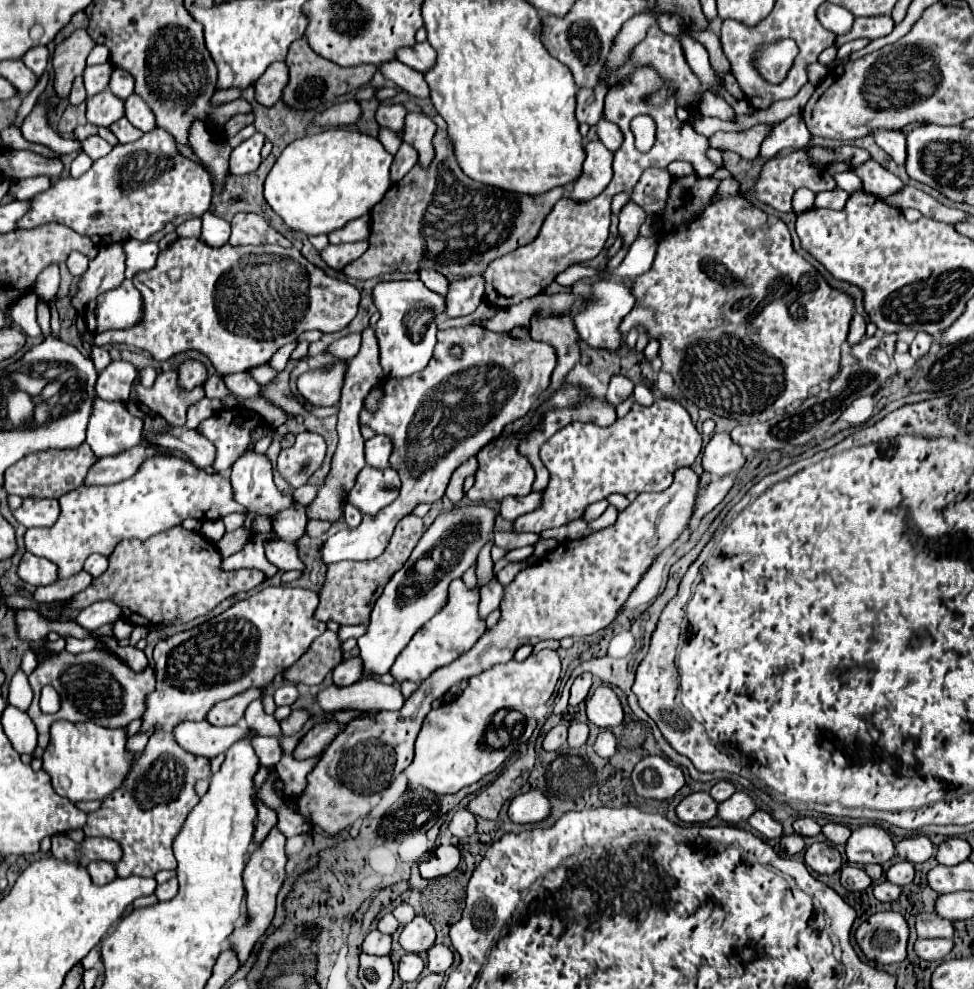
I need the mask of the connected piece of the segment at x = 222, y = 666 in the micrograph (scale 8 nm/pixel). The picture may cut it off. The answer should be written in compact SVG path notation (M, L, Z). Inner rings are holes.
M268 585L254 593L248 599L234 603L224 613L214 619L196 625L188 631L180 631L168 639L162 639L154 647L154 669L156 669L156 689L146 697L146 711L142 715L140 731L146 733L152 727L174 729L184 721L202 721L210 707L218 701L230 699L250 687L266 687L272 679L296 663L312 645L316 637L326 631L326 623L314 617L318 607L318 595L308 589L290 587L290 585Z

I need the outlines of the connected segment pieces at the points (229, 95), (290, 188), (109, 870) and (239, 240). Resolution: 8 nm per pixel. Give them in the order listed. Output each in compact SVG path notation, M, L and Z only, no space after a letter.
M228 87L228 89L218 89L214 93L214 103L224 103L224 101L234 101L240 97L240 89L238 87Z
M328 129L306 135L290 143L276 159L264 181L264 197L290 229L306 235L328 235L348 221L368 215L382 201L392 185L392 159L376 137L360 131Z
M90 861L88 873L94 879L94 883L98 883L98 885L106 885L106 883L110 883L110 881L116 879L114 865L110 865L106 861Z
M238 213L232 219L232 243L234 245L282 245L290 247L292 243L278 233L262 215L256 213Z

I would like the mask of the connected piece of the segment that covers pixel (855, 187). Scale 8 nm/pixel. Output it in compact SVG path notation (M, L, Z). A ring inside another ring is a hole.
M846 171L838 175L838 187L844 189L846 193L856 193L856 191L862 191L862 181L854 171Z

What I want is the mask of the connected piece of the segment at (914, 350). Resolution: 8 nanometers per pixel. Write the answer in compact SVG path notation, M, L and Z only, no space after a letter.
M918 333L918 335L914 337L914 341L910 343L910 355L912 355L914 359L924 357L924 355L928 353L928 349L930 349L930 343L932 343L932 337L930 337L930 335Z

